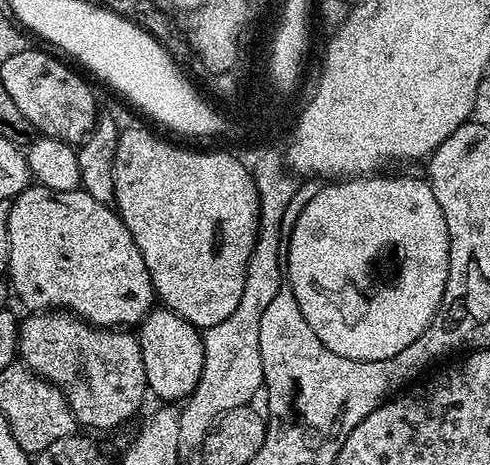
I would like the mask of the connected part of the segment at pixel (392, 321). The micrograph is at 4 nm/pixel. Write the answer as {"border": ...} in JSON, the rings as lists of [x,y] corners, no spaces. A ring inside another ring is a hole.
{"border":[[[368,174],[327,182],[299,212],[285,240],[285,284],[293,290],[313,334],[341,358],[381,362],[401,354],[431,325],[449,274],[451,235],[426,179]]]}

